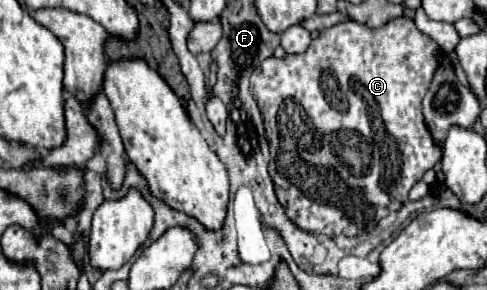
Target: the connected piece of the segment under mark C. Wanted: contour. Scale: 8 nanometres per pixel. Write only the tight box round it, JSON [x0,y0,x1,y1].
[250,18,442,236]

